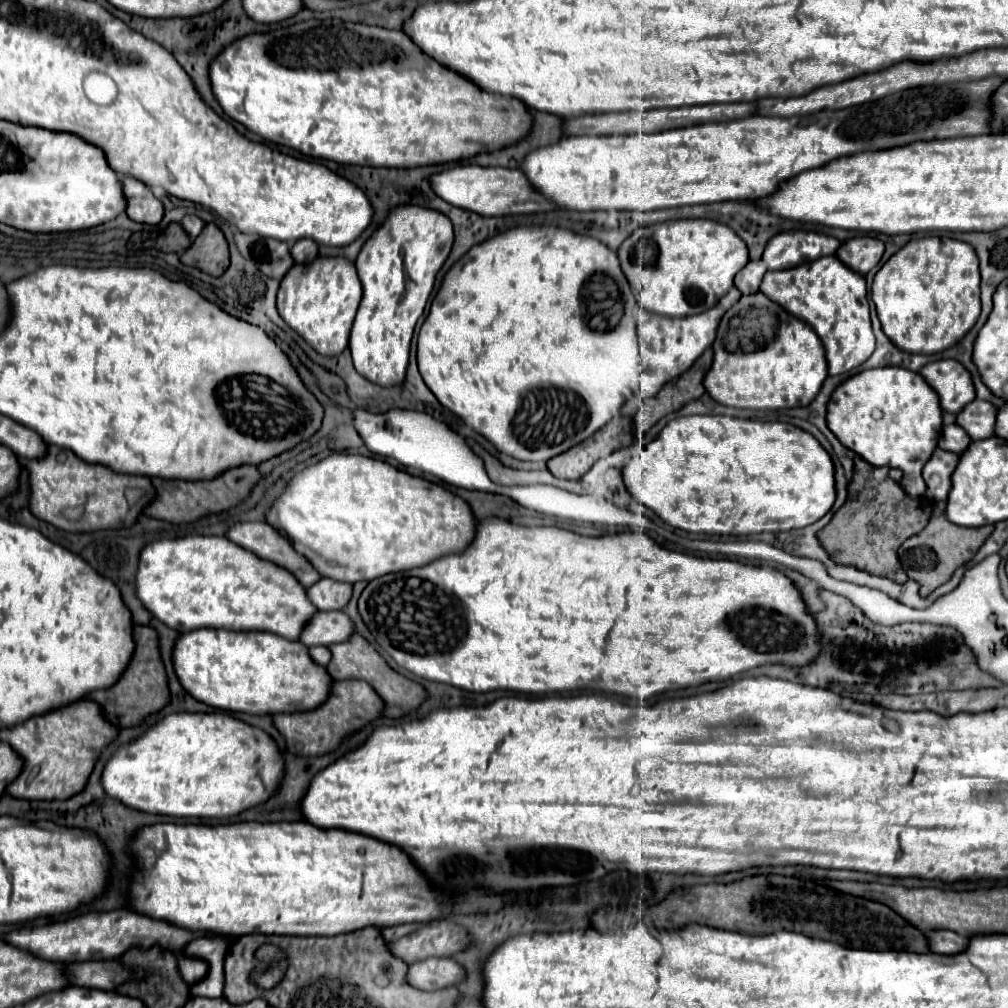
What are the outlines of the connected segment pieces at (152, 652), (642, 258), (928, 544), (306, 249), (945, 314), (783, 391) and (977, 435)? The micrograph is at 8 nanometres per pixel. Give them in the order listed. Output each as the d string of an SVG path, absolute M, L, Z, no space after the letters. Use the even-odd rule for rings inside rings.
M135 626L133 636L135 636L137 648L121 680L107 690L97 690L87 696L99 702L109 714L111 722L115 722L121 728L141 724L149 714L155 714L169 704L169 684L167 684L165 666L159 654L159 634L149 626Z
M707 218L657 222L635 230L617 250L639 304L661 316L701 314L733 286L735 274L749 262L745 242L725 224Z
M937 502L935 512L933 512L929 524L925 526L925 530L921 534L911 536L909 540L905 540L901 544L899 560L901 560L907 576L921 584L921 596L929 596L935 588L945 584L959 566L967 564L975 556L975 552L983 546L983 542L987 540L987 536L991 532L993 532L993 526L981 526L981 528L955 526L945 516L945 502Z
M297 240L293 244L293 248L291 248L291 256L299 264L315 260L317 258L317 242L313 242L313 240Z
M937 236L917 238L907 242L899 252L895 252L875 274L871 286L871 300L875 302L883 332L889 336L889 340L893 340L893 344L897 344L897 348L913 354L937 354L957 344L975 326L981 312L979 282L979 260L969 244Z
M757 292L741 296L721 318L713 342L713 364L703 384L711 398L725 406L781 410L811 404L825 378L825 348L813 328Z
M975 398L957 414L957 424L961 424L973 440L983 440L995 434L995 418L997 408L987 400Z

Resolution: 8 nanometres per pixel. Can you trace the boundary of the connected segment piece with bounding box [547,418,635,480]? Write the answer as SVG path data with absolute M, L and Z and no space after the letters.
M613 418L605 428L593 434L589 440L549 460L547 468L555 478L579 480L599 458L619 448L631 446L633 440L635 438L633 438L633 428L631 428L631 418L629 418L629 424L625 418Z

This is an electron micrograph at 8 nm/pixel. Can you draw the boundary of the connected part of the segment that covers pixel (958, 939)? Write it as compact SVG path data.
M949 930L927 932L927 938L929 938L929 944L931 944L931 950L937 952L937 954L945 954L945 956L959 954L959 952L967 950L967 946L969 946L967 936L959 936L959 934L949 932Z

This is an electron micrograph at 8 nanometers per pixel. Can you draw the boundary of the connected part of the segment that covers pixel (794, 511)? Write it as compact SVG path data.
M683 416L671 420L659 436L649 442L645 448L633 448L631 460L623 466L623 480L627 490L645 506L649 506L653 512L657 512L667 524L687 530L687 532L699 532L699 534L759 534L759 532L787 532L795 528L805 528L819 518L823 518L831 506L835 504L837 490L835 490L835 466L831 462L831 456L825 452L825 448L817 442L815 436L805 432L803 428L797 428L787 422L759 422L759 420L747 420L747 418L733 418L733 416Z

